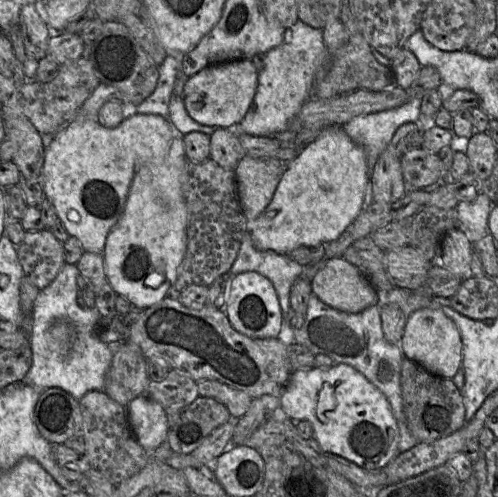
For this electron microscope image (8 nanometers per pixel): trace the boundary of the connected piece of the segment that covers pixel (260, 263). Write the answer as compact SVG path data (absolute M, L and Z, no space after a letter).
M248 230L245 231L237 257L228 274L235 275L254 271L268 278L277 293L283 320L290 309L289 297L294 282L301 276L303 266L288 257L273 251L258 250Z

